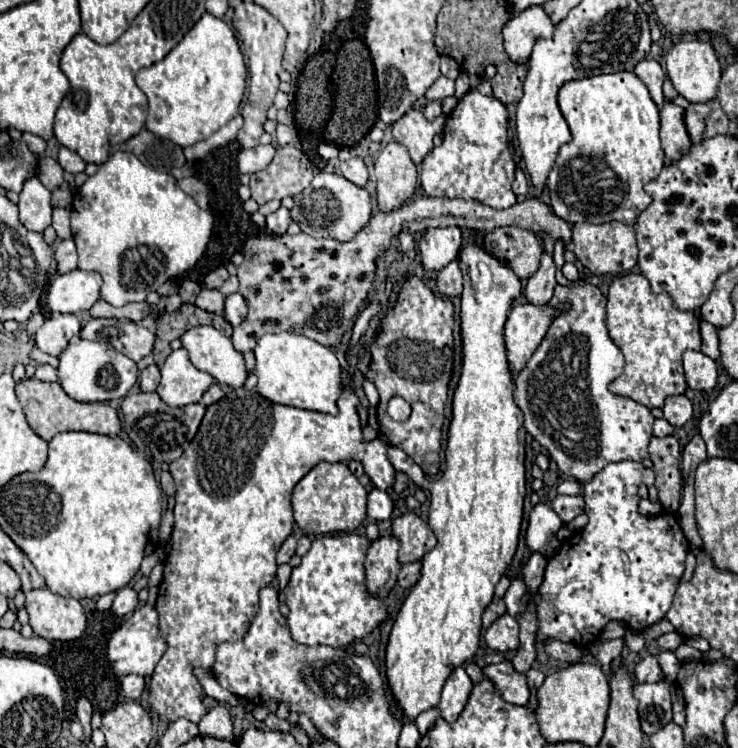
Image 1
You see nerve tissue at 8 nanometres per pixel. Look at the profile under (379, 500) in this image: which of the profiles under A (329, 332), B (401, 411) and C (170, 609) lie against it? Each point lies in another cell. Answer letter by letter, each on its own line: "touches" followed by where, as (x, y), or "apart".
A: apart
B: apart
C: touches (382, 489)

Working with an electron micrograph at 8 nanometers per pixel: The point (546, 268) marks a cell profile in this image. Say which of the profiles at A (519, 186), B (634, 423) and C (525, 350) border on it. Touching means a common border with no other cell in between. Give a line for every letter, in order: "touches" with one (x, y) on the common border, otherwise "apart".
A: apart
B: touches (552, 294)
C: touches (536, 303)

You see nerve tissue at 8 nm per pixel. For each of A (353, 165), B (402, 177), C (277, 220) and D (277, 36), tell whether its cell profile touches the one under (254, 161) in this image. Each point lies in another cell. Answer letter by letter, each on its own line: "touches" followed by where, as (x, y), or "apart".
A: apart
B: apart
C: apart
D: touches (251, 147)

